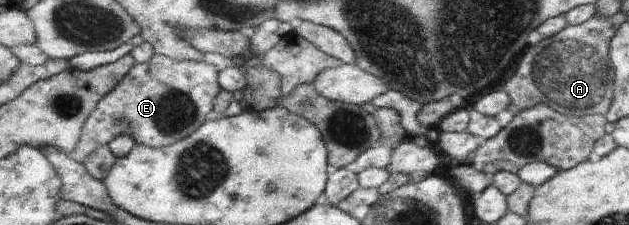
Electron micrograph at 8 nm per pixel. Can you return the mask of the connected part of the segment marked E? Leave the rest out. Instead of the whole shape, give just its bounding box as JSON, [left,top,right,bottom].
[69,54,219,164]

